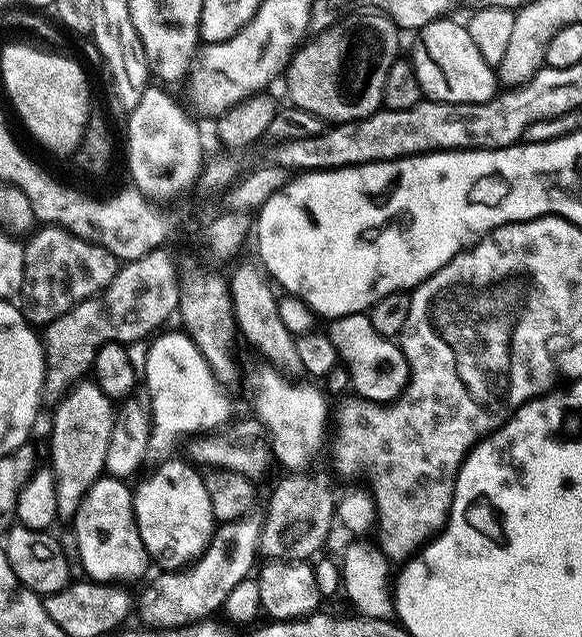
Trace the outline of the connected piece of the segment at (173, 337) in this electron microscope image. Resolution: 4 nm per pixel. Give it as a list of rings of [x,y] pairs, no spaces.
[[[176,331],[161,332],[149,342],[142,374],[144,389],[146,385],[150,399],[151,430],[162,431],[163,443],[172,447],[177,445],[182,428],[192,424],[197,417],[202,431],[217,430],[231,420],[230,397],[226,394],[229,392],[216,380],[192,338],[184,331]]]

